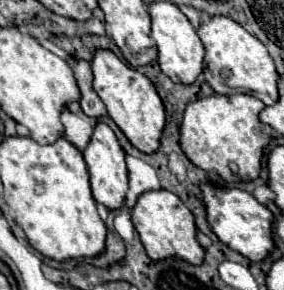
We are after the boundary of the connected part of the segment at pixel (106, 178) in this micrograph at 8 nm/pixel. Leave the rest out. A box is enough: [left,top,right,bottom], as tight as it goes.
[83,123,129,209]

